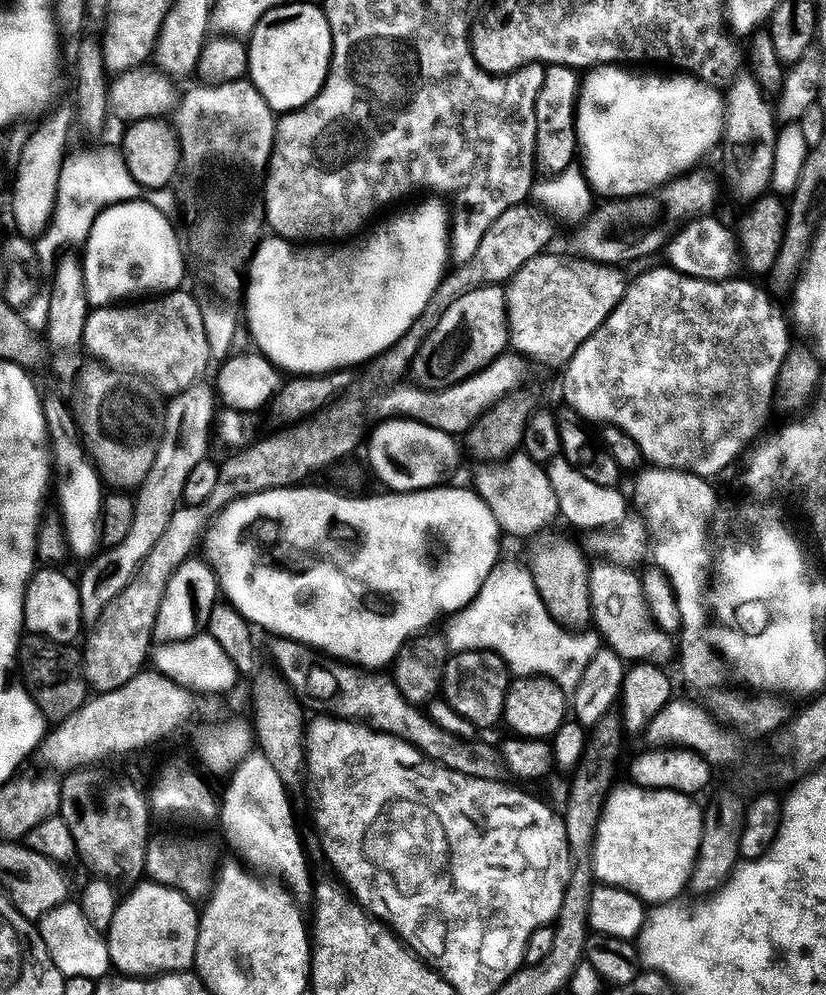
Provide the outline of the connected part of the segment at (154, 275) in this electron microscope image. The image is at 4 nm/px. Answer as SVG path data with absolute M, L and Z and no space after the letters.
M141 198L138 200L130 200L126 204L113 204L112 207L102 213L94 222L94 226L88 235L88 243L83 245L82 252L84 252L84 261L82 267L84 270L84 292L88 296L89 305L93 309L97 308L111 308L119 305L121 302L132 302L137 298L147 297L149 294L167 294L183 289L184 284L184 252L186 256L186 248L180 245L180 240L176 237L176 228L167 220L165 213L154 205L148 203L147 199Z

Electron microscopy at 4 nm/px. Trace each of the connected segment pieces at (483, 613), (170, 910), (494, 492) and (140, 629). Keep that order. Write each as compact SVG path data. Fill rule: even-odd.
M501 562L486 578L482 590L463 612L456 613L447 621L448 644L456 654L489 654L497 652L520 678L536 678L536 666L542 666L542 650L536 650L534 638L550 636L548 624L544 618L544 599L538 594L538 586L534 586L532 573L523 563L507 564ZM538 618L538 628L536 620ZM544 630L544 632L542 632Z
M155 882L147 883L141 883L136 886L141 888L125 895L112 912L112 925L106 928L106 939L112 951L113 969L133 978L187 973L196 963L201 913L182 893Z
M513 454L507 459L493 459L480 462L476 468L474 490L490 506L494 518L501 529L512 536L535 537L545 531L560 516L558 494L550 486L550 478L545 465L534 461L527 454Z
M146 558L134 582L130 582L128 589L105 610L95 625L96 633L84 652L84 673L89 685L97 693L118 690L126 686L126 682L130 682L139 672L145 671L147 664L144 663L147 660L149 663L150 653L154 648L155 622L167 590L164 576L171 579L173 575L156 572L156 576L152 576L152 560Z

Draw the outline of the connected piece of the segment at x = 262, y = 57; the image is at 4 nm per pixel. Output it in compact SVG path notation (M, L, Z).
M287 2L280 8L270 9L253 29L248 47L248 73L252 85L277 114L298 112L324 89L328 71L332 69L332 31L323 7L317 4Z

